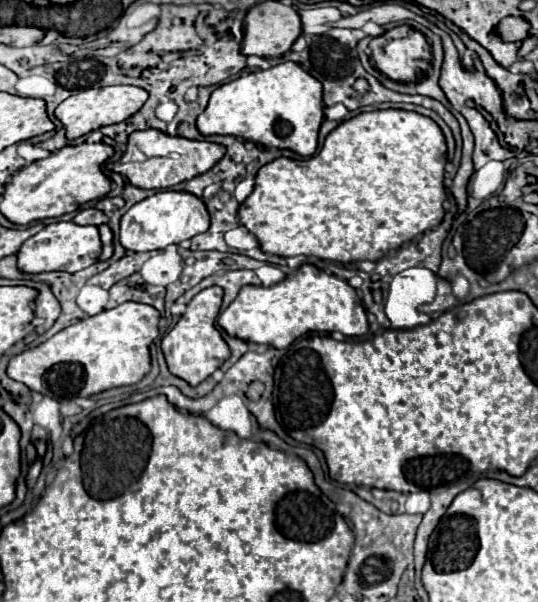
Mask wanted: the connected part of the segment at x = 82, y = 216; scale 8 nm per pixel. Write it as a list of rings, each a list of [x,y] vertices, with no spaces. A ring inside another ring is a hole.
[[[86,208],[86,210],[78,210],[76,212],[74,222],[76,224],[94,224],[94,226],[100,226],[100,224],[106,222],[106,216],[98,208]]]

